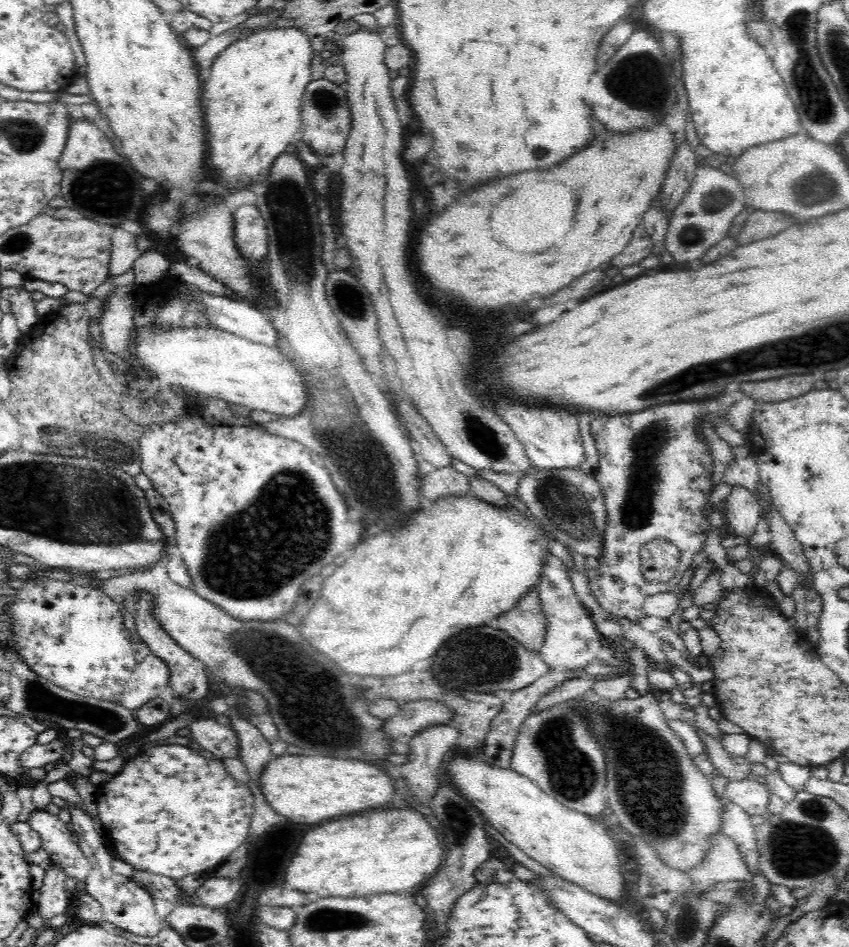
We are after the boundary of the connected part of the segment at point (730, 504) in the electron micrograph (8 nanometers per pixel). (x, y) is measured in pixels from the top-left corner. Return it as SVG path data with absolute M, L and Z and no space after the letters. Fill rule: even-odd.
M732 486L731 493L723 502L725 522L738 536L754 536L756 524L761 519L762 508L757 494L742 486Z

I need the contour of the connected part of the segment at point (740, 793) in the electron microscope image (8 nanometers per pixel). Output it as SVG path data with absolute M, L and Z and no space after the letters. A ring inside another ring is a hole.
M752 779L730 780L726 784L724 796L740 806L749 816L767 815L769 787Z

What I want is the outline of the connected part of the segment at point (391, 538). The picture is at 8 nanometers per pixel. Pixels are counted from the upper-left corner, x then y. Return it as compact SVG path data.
M472 493L468 496L444 496L444 498L436 500L432 510L416 512L404 528L394 530L394 532L376 534L376 536L368 538L366 542L362 542L360 548L356 546L350 562L336 570L336 580L334 580L334 574L324 580L322 596L314 604L314 610L308 612L308 618L302 620L300 632L316 650L320 650L328 658L332 658L348 674L378 678L398 676L411 671L416 662L422 662L426 658L434 656L438 652L438 648L444 644L444 640L448 640L450 636L454 636L454 634L458 634L470 626L486 625L496 616L503 615L504 612L516 607L518 600L526 595L530 589L537 586L548 551L547 535L515 507L509 505L508 508L498 508L494 504L480 500Z

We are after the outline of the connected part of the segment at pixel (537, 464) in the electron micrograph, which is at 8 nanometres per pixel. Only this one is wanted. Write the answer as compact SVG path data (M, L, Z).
M510 398L496 400L496 412L514 431L535 470L580 469L585 462L584 446L578 432L578 418L554 408L530 408L514 404Z

